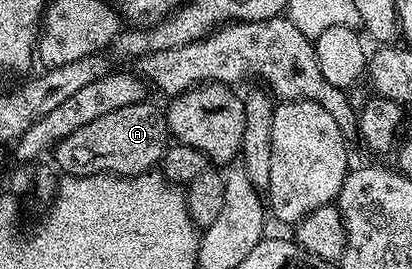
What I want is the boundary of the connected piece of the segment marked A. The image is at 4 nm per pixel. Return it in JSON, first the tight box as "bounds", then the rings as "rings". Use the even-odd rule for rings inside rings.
{"bounds":[57,99,169,177],"rings":[[[144,99],[129,107],[120,107],[117,111],[109,111],[109,115],[101,115],[101,119],[93,119],[93,123],[85,123],[73,135],[69,135],[57,146],[59,161],[63,165],[71,165],[70,176],[88,177],[98,173],[111,173],[114,177],[136,177],[142,173],[150,173],[162,162],[164,153],[169,148],[167,119],[162,108],[150,105]]]}

